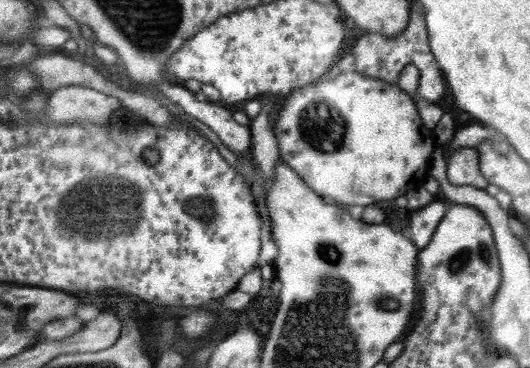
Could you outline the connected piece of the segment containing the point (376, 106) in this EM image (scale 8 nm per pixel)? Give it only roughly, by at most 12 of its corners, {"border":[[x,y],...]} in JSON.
{"border":[[397,84],[294,90],[280,162],[322,198],[416,190],[436,147]]}

